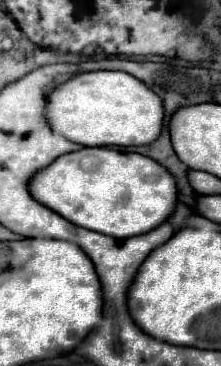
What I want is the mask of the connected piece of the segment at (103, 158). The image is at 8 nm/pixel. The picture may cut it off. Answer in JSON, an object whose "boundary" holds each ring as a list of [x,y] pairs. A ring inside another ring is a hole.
{"boundary":[[[80,148],[76,152],[62,154],[30,178],[28,190],[32,192],[32,198],[36,202],[48,206],[68,222],[114,238],[130,238],[154,230],[156,226],[160,226],[160,222],[170,218],[176,206],[176,182],[164,166],[148,156],[118,152],[112,148]]]}

